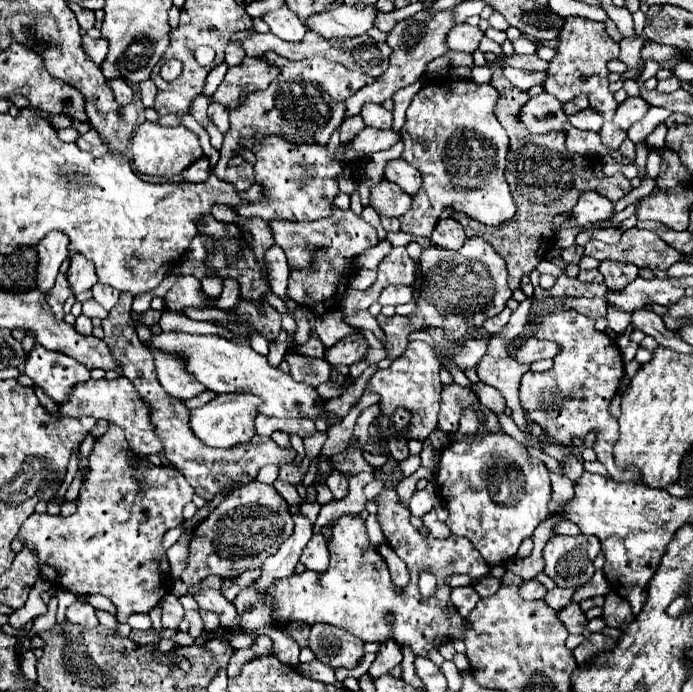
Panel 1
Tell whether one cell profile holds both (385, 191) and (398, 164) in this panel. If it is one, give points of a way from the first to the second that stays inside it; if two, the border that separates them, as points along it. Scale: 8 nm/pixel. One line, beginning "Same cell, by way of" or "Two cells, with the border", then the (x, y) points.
Two cells, with the border (384, 177), (386, 180), (400, 186), (404, 192), (412, 195)

